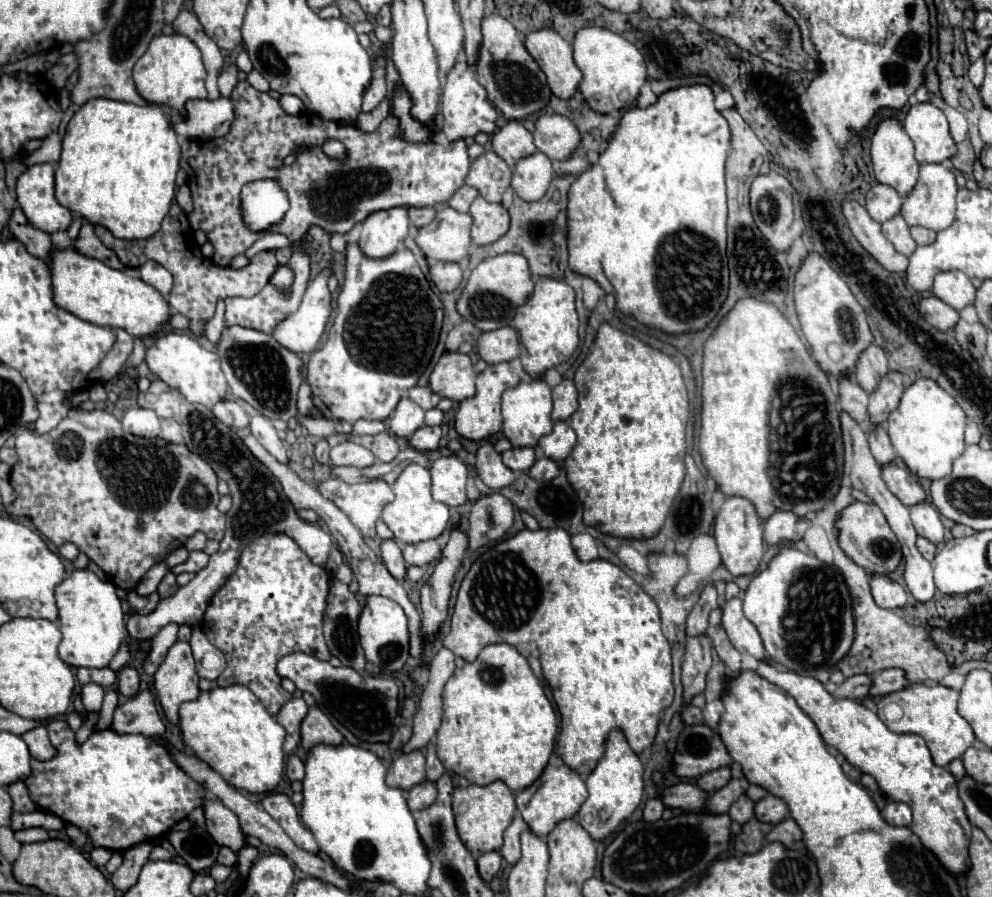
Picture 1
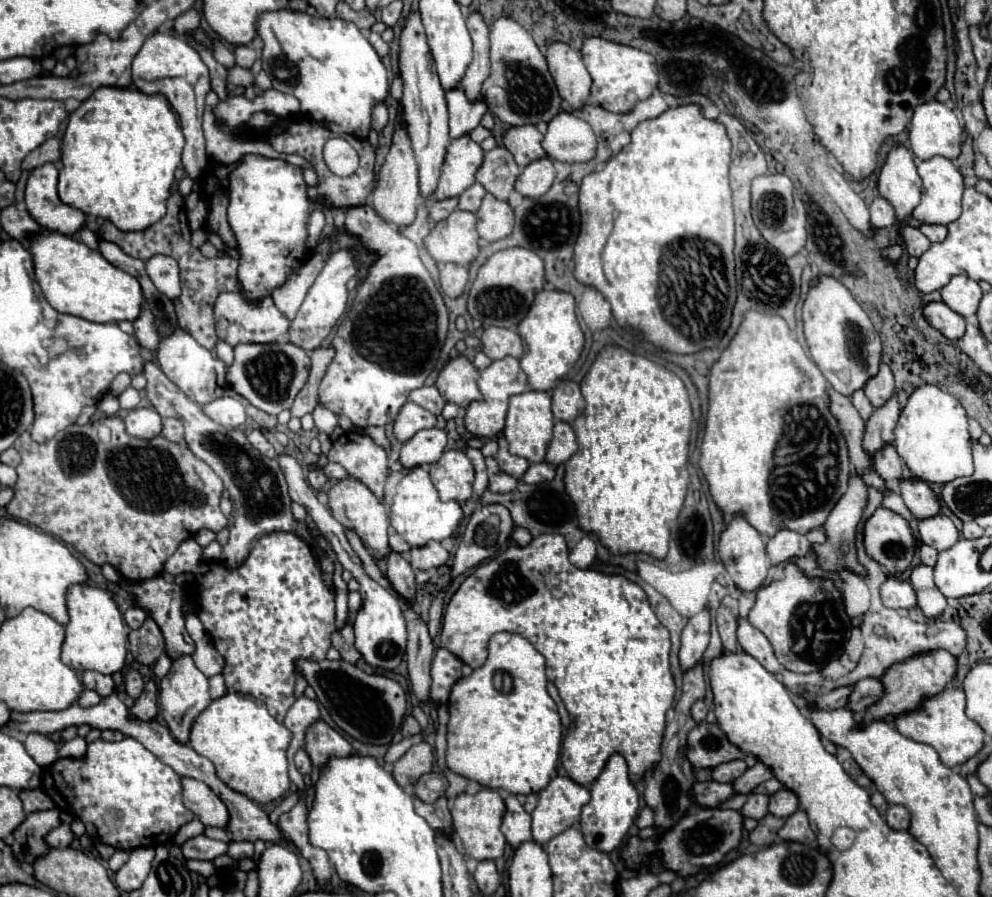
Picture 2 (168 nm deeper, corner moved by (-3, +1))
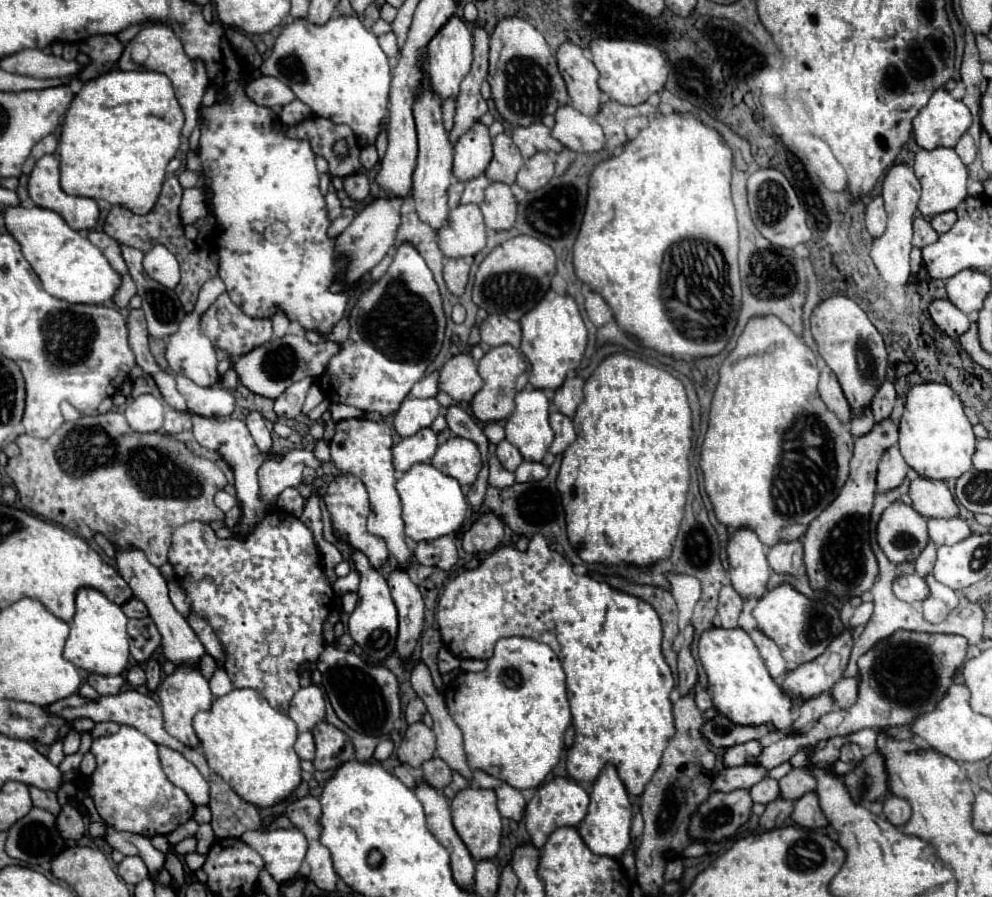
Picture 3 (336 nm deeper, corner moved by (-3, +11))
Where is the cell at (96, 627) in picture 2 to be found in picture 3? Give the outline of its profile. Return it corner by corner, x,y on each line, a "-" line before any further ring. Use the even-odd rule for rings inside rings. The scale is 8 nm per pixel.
84,587
76,595
76,615
70,623
70,637
64,647
64,657
86,673
98,675
120,675
128,665
128,617
122,609
108,601
100,591

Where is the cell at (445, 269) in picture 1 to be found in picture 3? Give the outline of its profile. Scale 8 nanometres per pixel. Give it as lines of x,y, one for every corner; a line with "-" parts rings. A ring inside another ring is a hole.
448,259
448,263
444,265
444,281
446,281
450,293
456,297
460,297
464,293
468,275
470,275
470,267
464,259

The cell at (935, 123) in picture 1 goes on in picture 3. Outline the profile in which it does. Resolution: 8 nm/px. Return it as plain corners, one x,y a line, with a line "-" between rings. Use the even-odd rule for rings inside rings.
938,89
914,121
914,137
922,149
954,147
972,125
968,107
946,89

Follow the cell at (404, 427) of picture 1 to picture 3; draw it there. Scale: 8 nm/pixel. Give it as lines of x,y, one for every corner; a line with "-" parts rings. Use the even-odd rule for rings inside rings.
406,397
398,413
394,415
394,429
400,437
416,435
420,429
430,427
432,421
438,417
438,413
440,405
436,399

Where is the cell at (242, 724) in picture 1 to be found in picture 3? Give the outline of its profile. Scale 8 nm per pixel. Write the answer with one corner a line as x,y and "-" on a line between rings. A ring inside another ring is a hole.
232,689
228,695
218,697
210,711
200,711
194,717
194,729
202,743
202,753
208,761
208,767
218,773
246,803
252,803
260,809
272,807
292,795
302,783
300,757
294,751
298,737
296,723
288,715
272,709
256,689

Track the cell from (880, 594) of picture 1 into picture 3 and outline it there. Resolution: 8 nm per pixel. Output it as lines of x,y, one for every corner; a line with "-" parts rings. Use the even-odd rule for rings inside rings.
900,575
894,585
896,597
900,597
906,603
922,603
930,597
930,589
926,579
918,575

